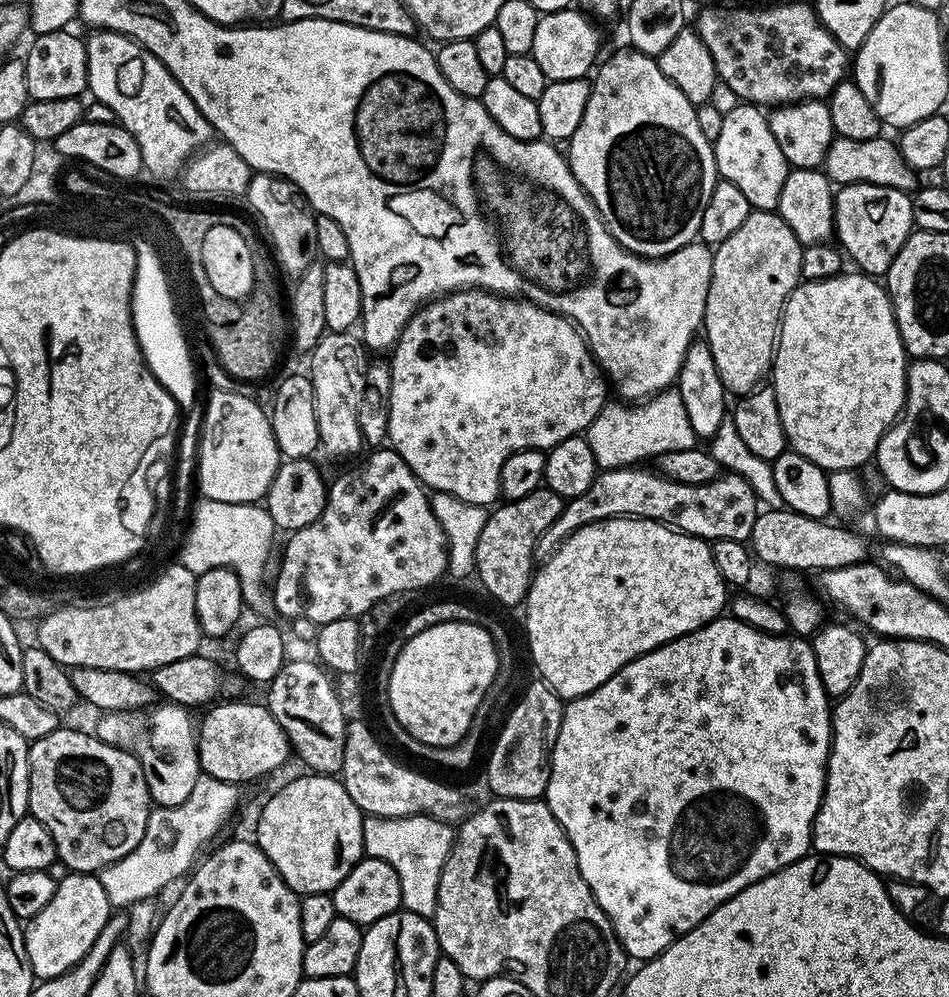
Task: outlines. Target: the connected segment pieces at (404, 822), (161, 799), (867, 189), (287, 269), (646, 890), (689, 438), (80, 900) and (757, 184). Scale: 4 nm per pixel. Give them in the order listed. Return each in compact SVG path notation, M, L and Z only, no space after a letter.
M368 816L364 821L364 851L373 860L381 860L394 866L398 882L402 886L401 905L407 911L427 916L436 914L438 882L452 852L454 828L451 823L429 816Z
M158 704L151 710L103 713L94 727L94 734L110 746L125 748L135 754L146 774L146 786L153 805L173 808L190 798L190 790L194 790L194 782L198 782L202 774L198 754L198 720L182 704Z
M846 184L835 193L832 210L834 236L839 247L861 273L880 278L914 231L912 197L897 188L873 184Z
M256 172L248 187L246 203L256 211L257 218L264 223L263 231L266 236L268 231L267 239L274 249L274 260L279 271L284 271L289 278L295 278L305 272L318 256L316 216L306 197L280 176L271 176L269 172Z
M721 614L709 624L701 626L698 630L694 630L685 636L674 638L670 642L666 642L662 646L658 646L654 650L634 658L629 664L622 666L622 670L618 670L618 674L606 678L606 682L602 682L602 686L598 686L598 690L594 690L585 696L579 696L578 699L567 701L564 704L558 738L552 747L552 765L548 771L548 788L544 791L543 799L550 806L554 818L558 818L562 830L566 830L566 834L574 846L574 854L578 858L578 866L582 870L582 878L590 886L598 906L602 906L602 910L610 918L610 922L614 926L616 936L620 939L620 945L624 948L625 953L631 959L633 956L636 962L647 962L657 956L658 953L668 949L679 936L685 936L690 930L694 930L694 926L698 926L704 921L718 905L729 900L734 894L741 892L746 886L750 886L754 882L758 882L762 878L766 878L770 874L790 866L794 861L803 858L803 856L809 855L812 848L812 823L820 809L820 800L824 796L824 779L828 773L828 752L831 749L832 708L830 707L830 697L824 693L822 678L818 678L818 662L814 662L814 650L811 643L799 634L785 634L782 636L766 634L762 630L754 630L754 626L750 626L746 622L736 620L730 614Z
M665 389L656 393L648 400L638 403L630 403L621 400L613 400L607 404L603 403L600 412L595 416L594 422L583 432L583 438L590 446L591 453L599 467L603 469L625 467L627 464L637 463L640 458L652 455L653 458L664 455L667 452L681 452L697 445L698 438L694 434L693 426L690 424L689 414L683 405L681 394L677 389Z
M68 872L56 882L54 898L46 907L38 910L32 920L23 925L24 945L32 975L37 981L49 980L58 974L66 974L94 946L94 938L102 934L108 917L114 909L102 890L99 875L91 872Z
M743 102L727 109L722 118L722 130L714 141L716 171L719 179L734 182L756 210L772 210L780 203L780 191L786 182L790 165L782 154L774 134L770 134L768 117L757 105Z

